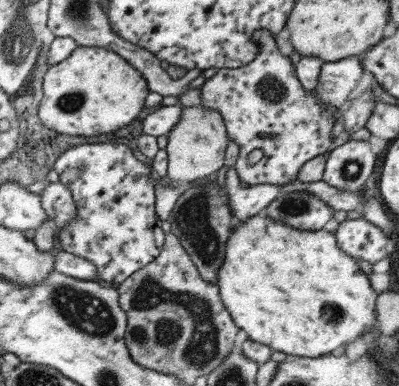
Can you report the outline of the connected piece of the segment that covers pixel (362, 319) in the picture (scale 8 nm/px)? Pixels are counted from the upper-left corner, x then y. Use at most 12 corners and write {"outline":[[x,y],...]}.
{"outline":[[263,210],[216,286],[247,338],[317,358],[376,322],[332,233]]}

